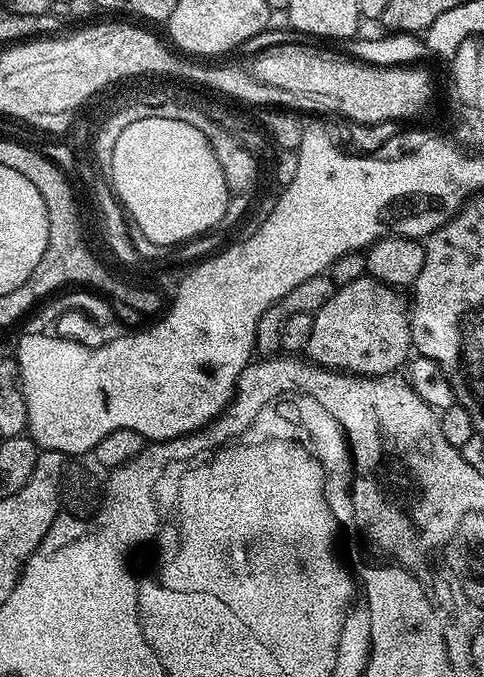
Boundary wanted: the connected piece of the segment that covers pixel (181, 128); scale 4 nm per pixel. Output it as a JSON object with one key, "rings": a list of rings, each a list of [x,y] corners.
{"rings":[[[150,115],[138,122],[130,122],[130,126],[122,130],[114,145],[112,187],[131,223],[142,230],[152,243],[171,246],[192,240],[210,231],[215,224],[219,225],[230,199],[222,166],[202,130],[172,116],[154,118]]]}

